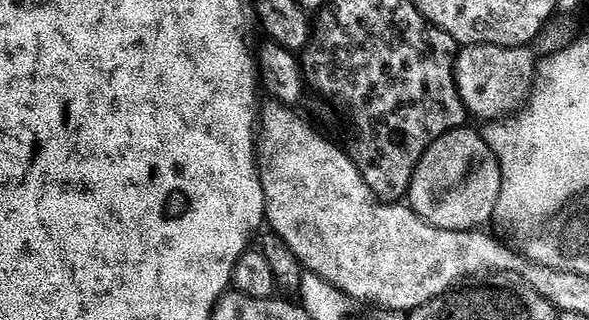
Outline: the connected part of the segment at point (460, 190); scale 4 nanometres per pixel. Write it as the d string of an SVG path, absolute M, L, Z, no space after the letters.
M464 126L437 138L437 142L433 142L433 146L425 150L421 162L415 167L413 182L409 186L405 200L412 211L433 227L441 230L473 231L482 229L491 219L496 219L500 194L501 166L493 150L488 146L482 131L474 132L471 126Z

